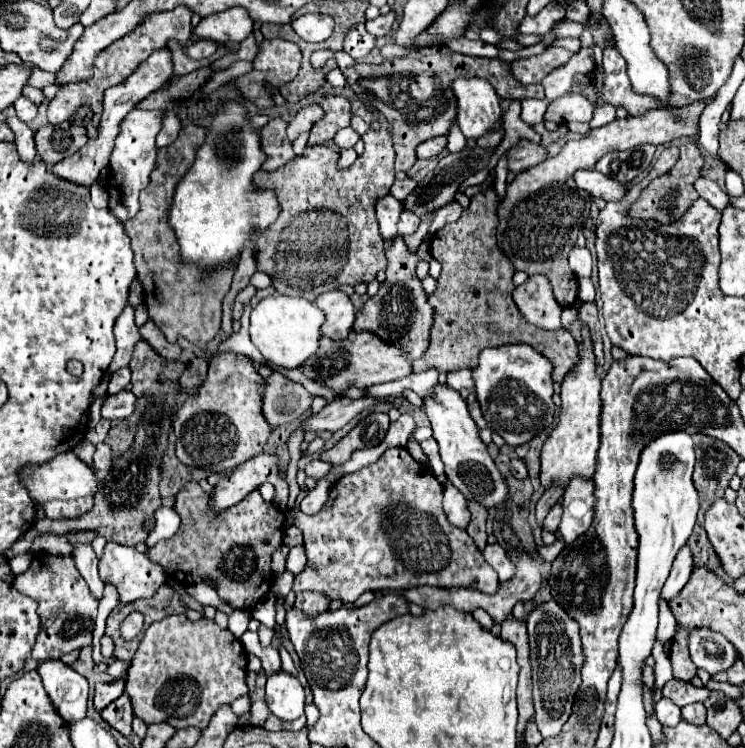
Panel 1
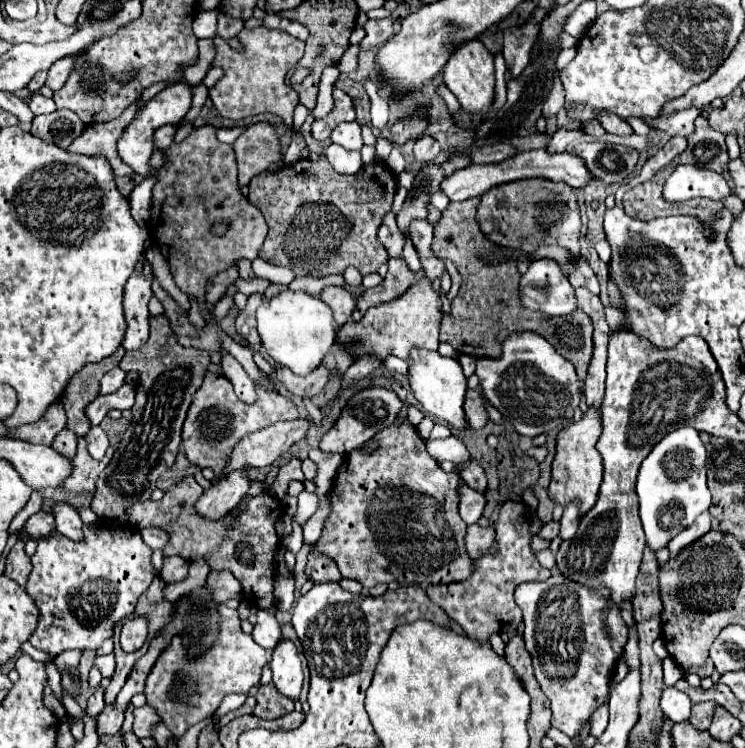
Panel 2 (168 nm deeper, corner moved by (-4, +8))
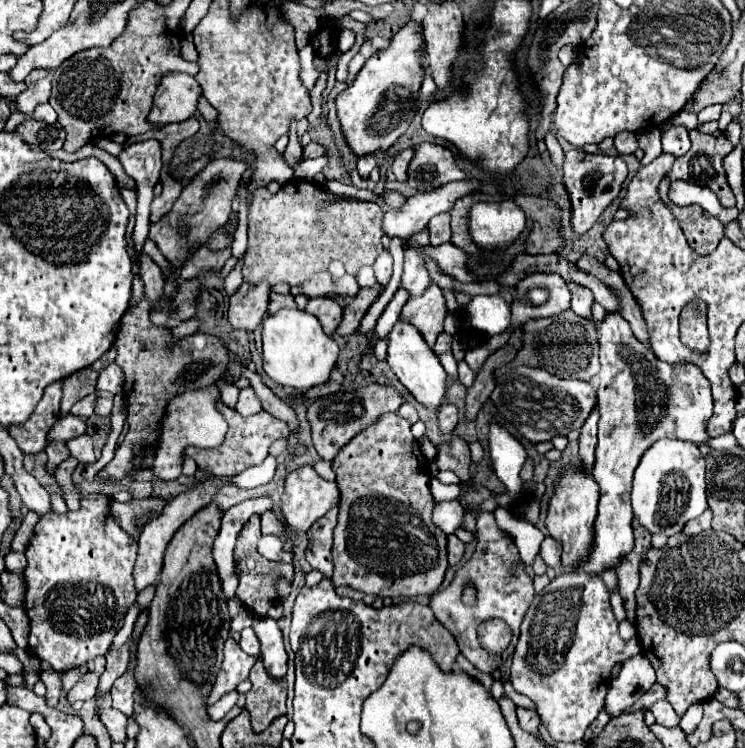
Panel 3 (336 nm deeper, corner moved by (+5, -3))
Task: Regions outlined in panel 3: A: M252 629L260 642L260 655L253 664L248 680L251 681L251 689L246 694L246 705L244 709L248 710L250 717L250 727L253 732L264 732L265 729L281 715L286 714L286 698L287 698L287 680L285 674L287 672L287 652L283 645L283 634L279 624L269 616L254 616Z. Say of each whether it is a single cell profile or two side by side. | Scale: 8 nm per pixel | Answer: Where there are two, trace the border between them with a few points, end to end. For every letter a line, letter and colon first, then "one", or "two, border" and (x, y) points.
A: two, border (260, 655), (266, 671), (273, 678), (283, 677)

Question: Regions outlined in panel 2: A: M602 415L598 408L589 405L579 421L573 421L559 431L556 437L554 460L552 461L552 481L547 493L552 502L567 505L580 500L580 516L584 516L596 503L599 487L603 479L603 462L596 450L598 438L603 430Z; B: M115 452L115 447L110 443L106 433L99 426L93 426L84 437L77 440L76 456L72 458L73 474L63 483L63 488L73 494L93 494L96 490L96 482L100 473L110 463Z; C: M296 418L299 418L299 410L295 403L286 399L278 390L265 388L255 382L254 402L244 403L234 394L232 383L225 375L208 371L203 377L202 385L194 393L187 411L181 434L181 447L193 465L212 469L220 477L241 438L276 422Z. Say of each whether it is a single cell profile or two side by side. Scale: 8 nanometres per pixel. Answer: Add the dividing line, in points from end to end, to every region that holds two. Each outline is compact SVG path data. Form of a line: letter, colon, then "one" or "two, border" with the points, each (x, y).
A: one
B: two, border (84, 437), (86, 450), (96, 459), (101, 459), (111, 444)
C: one

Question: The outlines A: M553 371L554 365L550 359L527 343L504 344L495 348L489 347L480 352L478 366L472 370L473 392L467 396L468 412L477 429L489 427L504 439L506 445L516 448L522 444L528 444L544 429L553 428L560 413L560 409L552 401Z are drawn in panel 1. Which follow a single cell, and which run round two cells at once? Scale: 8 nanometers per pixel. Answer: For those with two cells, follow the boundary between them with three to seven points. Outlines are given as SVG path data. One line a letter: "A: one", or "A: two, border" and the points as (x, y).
A: two, border (473, 391), (480, 409), (487, 426)

